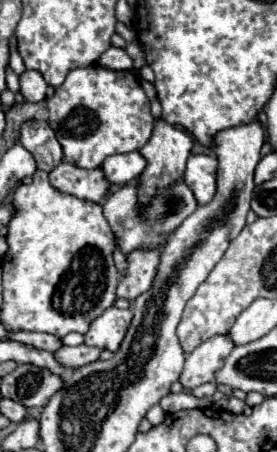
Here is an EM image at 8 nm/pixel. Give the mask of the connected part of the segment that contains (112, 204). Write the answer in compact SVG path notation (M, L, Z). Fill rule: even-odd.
M176 180L172 186L160 188L150 204L142 204L138 200L138 184L128 184L108 196L102 208L114 236L118 238L122 254L128 256L134 250L162 250L168 242L168 236L198 208L198 202L184 180Z

